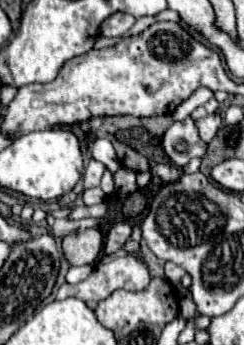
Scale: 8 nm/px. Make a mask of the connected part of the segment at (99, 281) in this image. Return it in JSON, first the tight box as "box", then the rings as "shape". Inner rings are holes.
{"box":[57,256,151,310],"shape":[[[119,256],[107,264],[97,264],[93,272],[79,284],[63,284],[57,292],[57,300],[65,300],[69,296],[81,298],[91,310],[99,304],[99,300],[107,298],[111,292],[123,290],[143,290],[151,280],[147,266],[131,256]]]}

